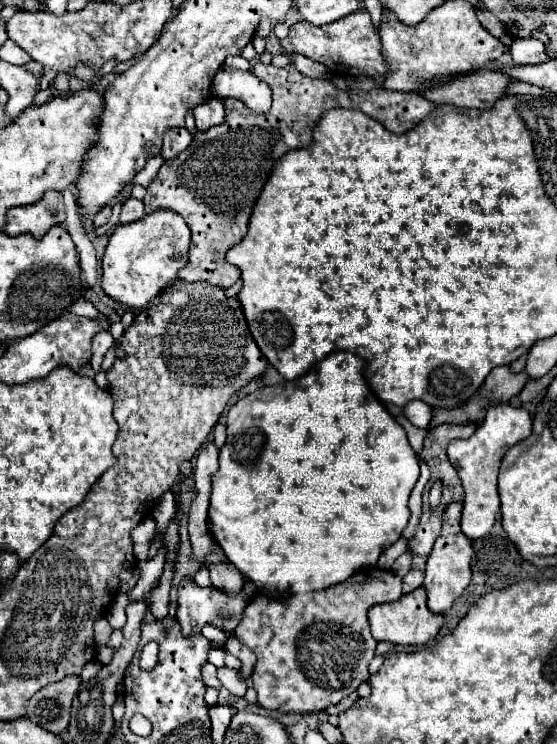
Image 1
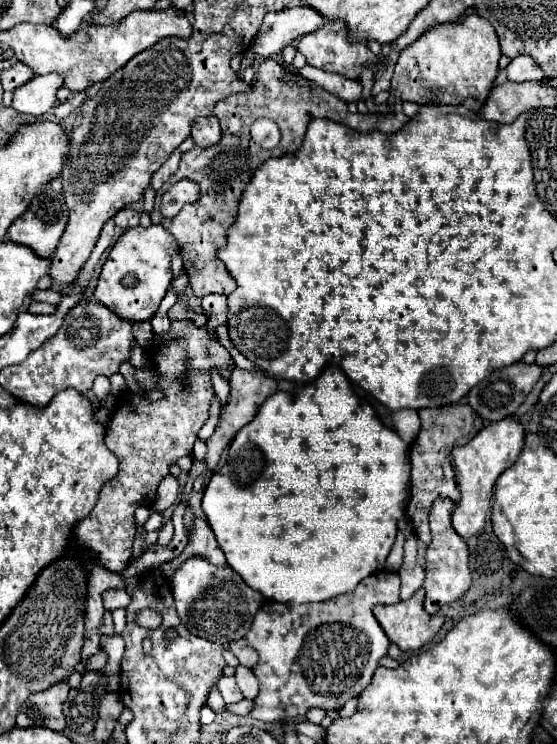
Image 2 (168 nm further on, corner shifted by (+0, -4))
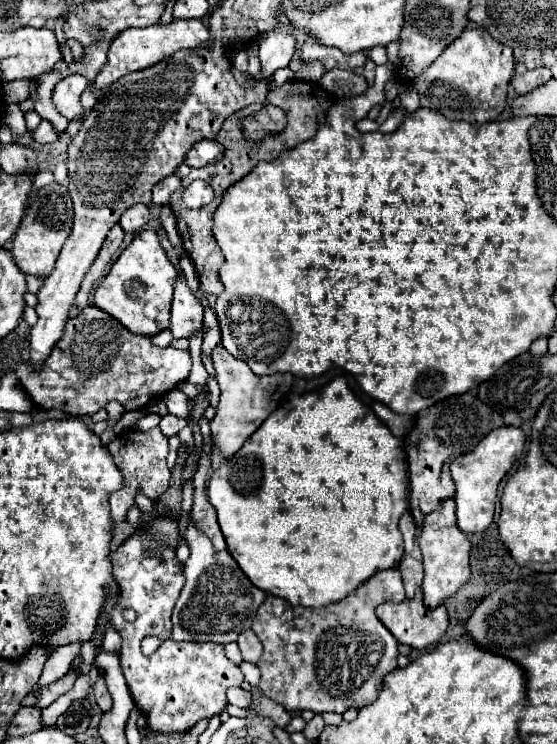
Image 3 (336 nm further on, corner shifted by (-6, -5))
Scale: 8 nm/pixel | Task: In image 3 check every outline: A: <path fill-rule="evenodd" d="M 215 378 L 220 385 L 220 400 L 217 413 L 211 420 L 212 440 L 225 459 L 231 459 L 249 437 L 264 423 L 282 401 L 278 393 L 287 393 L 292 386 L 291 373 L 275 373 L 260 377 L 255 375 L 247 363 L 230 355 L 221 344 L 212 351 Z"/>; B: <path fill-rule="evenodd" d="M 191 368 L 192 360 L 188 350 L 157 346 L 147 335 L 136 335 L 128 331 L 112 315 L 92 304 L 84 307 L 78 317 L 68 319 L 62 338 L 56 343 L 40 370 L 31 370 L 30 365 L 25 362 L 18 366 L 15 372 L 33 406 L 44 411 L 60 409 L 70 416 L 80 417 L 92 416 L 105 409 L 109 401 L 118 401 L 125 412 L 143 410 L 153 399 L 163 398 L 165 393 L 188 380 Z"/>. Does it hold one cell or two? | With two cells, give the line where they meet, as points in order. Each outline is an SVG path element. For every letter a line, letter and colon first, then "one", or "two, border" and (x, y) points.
A: one
B: one

